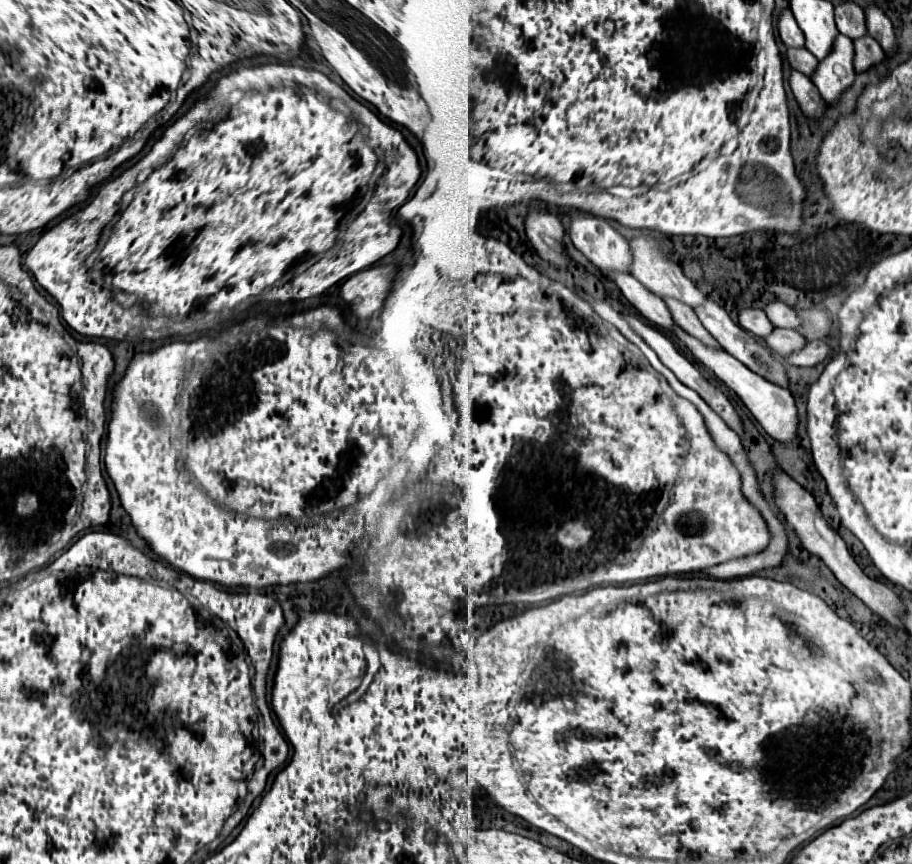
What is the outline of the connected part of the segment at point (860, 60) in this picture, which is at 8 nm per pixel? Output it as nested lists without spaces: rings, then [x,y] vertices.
[[[863,37],[855,41],[855,71],[865,73],[867,69],[879,65],[885,61],[885,51],[879,47],[879,43],[873,37]]]

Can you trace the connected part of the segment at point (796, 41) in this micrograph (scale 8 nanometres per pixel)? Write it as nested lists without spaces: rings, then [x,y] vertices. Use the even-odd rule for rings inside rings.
[[[785,9],[785,11],[781,13],[777,27],[779,27],[779,37],[781,37],[781,41],[783,41],[787,47],[797,47],[797,49],[799,49],[799,47],[805,47],[803,31],[799,29],[799,25],[797,25],[791,9]]]

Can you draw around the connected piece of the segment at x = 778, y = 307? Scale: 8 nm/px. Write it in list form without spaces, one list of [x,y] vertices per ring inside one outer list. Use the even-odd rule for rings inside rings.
[[[781,301],[769,303],[763,311],[767,313],[767,317],[769,317],[777,327],[799,329],[799,327],[803,325],[803,319],[799,317],[799,313],[797,313],[793,307],[789,307],[789,305],[785,305],[785,303],[781,303]]]

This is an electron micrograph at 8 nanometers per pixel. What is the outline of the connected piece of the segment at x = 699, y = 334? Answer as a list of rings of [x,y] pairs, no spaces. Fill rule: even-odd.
[[[665,299],[665,303],[669,305],[675,323],[677,323],[679,327],[683,327],[687,333],[691,333],[691,337],[695,335],[695,339],[699,339],[699,341],[701,341],[703,345],[707,345],[707,347],[723,349],[723,347],[711,337],[711,333],[707,333],[707,329],[703,329],[701,321],[695,317],[695,311],[693,311],[691,307],[687,307],[687,305],[679,303],[679,301],[673,301],[673,299]]]

